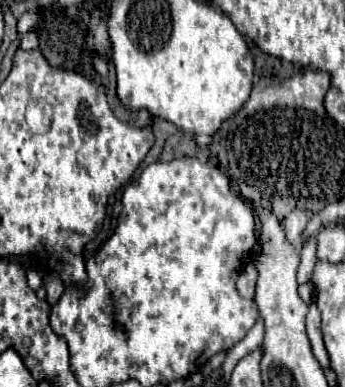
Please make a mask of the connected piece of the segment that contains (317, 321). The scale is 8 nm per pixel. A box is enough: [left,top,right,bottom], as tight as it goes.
[307,304,329,368]

